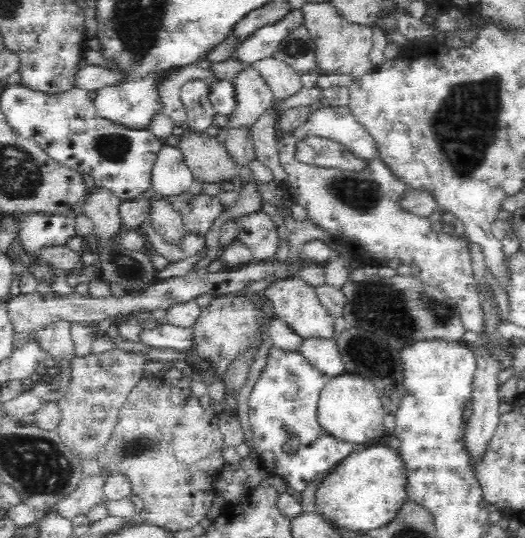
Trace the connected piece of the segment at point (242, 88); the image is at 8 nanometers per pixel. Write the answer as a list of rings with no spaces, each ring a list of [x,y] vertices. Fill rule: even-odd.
[[[252,65],[241,71],[241,73],[238,73],[232,79],[232,82],[235,88],[237,107],[235,107],[235,111],[233,111],[228,127],[225,130],[229,129],[229,127],[235,128],[236,126],[250,127],[259,120],[259,117],[263,115],[266,109],[272,107],[276,102],[268,83]]]

